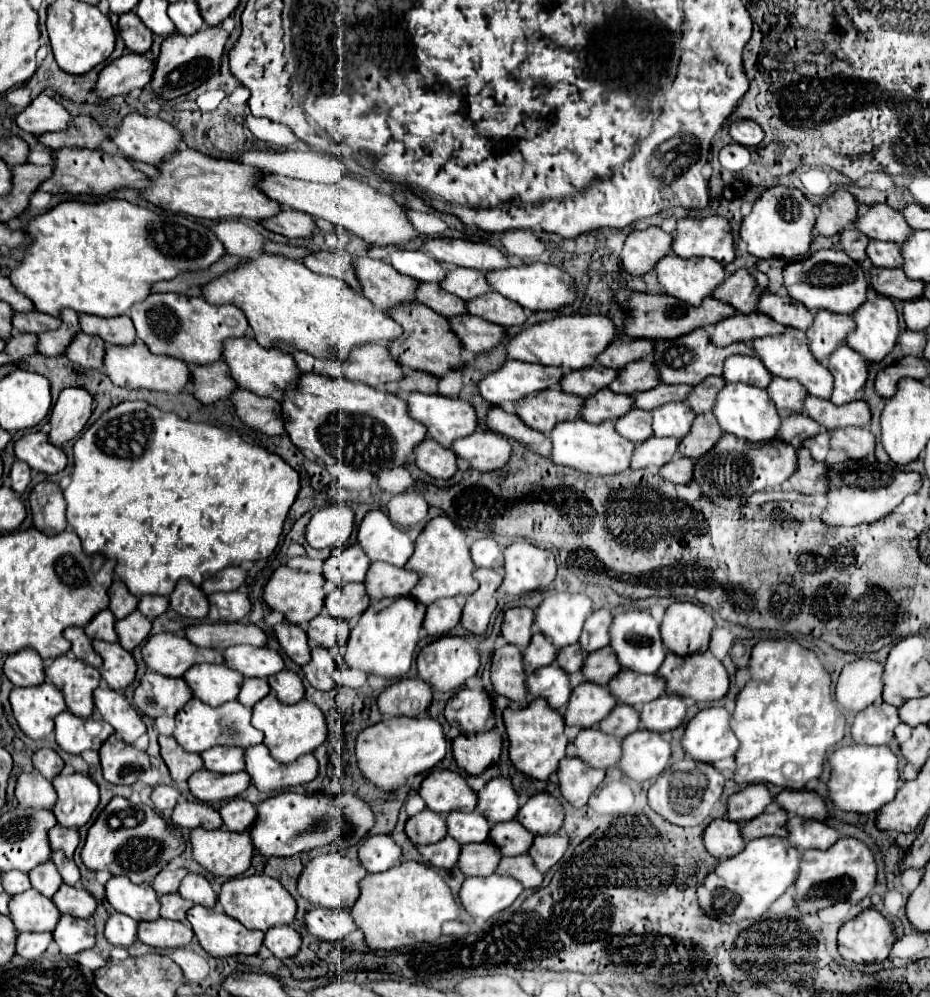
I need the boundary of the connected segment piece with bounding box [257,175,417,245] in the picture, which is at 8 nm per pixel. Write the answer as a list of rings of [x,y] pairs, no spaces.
[[[261,175],[257,181],[257,189],[263,191],[267,197],[275,199],[281,207],[297,209],[309,213],[311,217],[331,221],[343,227],[345,231],[365,239],[371,245],[399,245],[417,235],[405,217],[403,205],[399,205],[391,195],[383,195],[373,187],[351,177],[343,177],[335,185],[325,185],[303,179],[291,179],[285,175]]]

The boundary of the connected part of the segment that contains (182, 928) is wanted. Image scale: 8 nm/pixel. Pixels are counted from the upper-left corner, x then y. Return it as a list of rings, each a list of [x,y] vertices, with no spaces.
[[[157,919],[157,921],[139,923],[137,937],[139,937],[139,941],[143,941],[145,945],[151,945],[155,949],[185,947],[193,939],[193,929],[181,921]]]

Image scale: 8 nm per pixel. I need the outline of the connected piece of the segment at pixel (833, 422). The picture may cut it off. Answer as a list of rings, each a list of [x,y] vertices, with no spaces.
[[[805,397],[803,399],[803,413],[815,419],[825,429],[835,427],[869,427],[871,411],[865,401],[851,401],[847,405],[833,405],[827,399],[819,397]]]

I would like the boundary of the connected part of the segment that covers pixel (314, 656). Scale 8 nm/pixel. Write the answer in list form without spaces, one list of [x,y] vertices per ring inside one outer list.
[[[315,647],[311,651],[311,661],[303,665],[303,671],[309,683],[321,691],[331,691],[335,687],[335,681],[331,679],[331,673],[335,669],[337,669],[337,663],[333,655],[329,653],[329,649],[323,649],[323,647]]]

